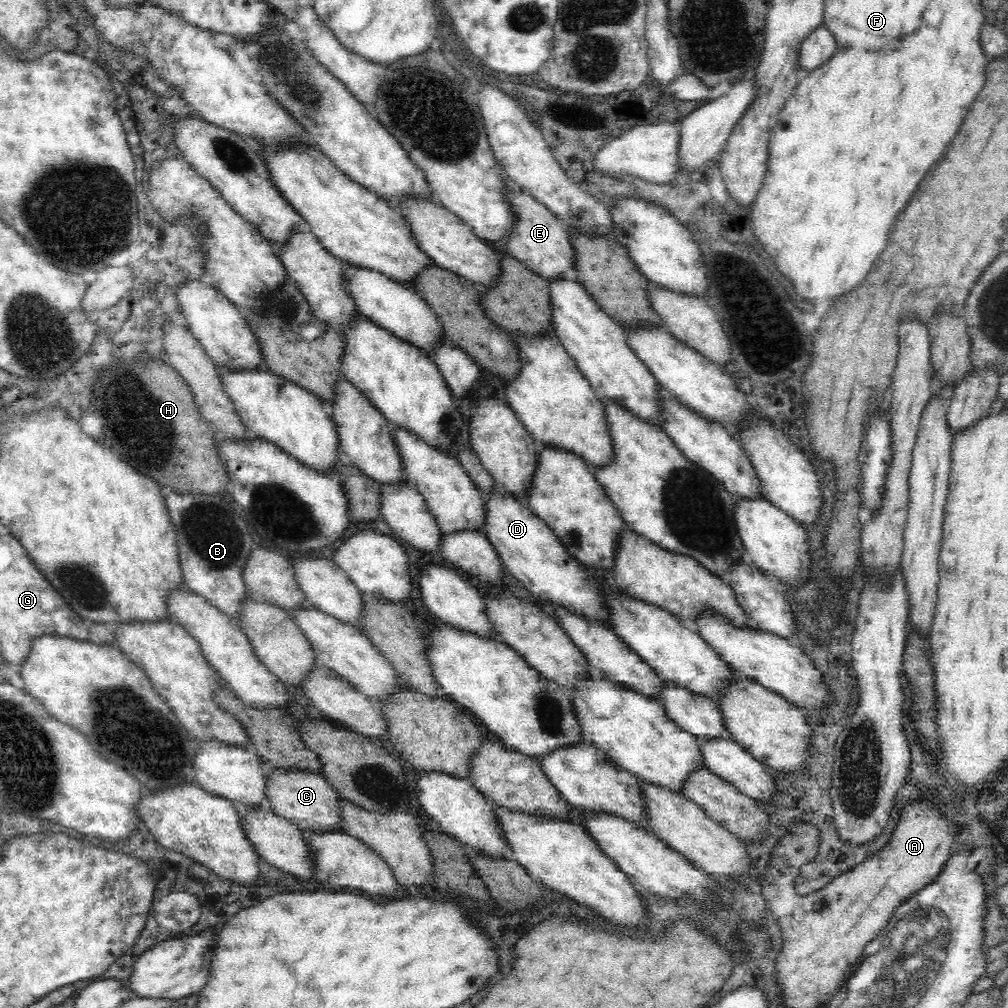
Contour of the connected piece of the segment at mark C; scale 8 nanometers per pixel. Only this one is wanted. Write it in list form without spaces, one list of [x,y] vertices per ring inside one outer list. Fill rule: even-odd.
[[[274,770],[266,784],[266,794],[270,800],[270,810],[294,823],[303,833],[322,833],[323,830],[343,832],[339,818],[340,795],[321,774],[310,772],[292,772],[292,770]]]

